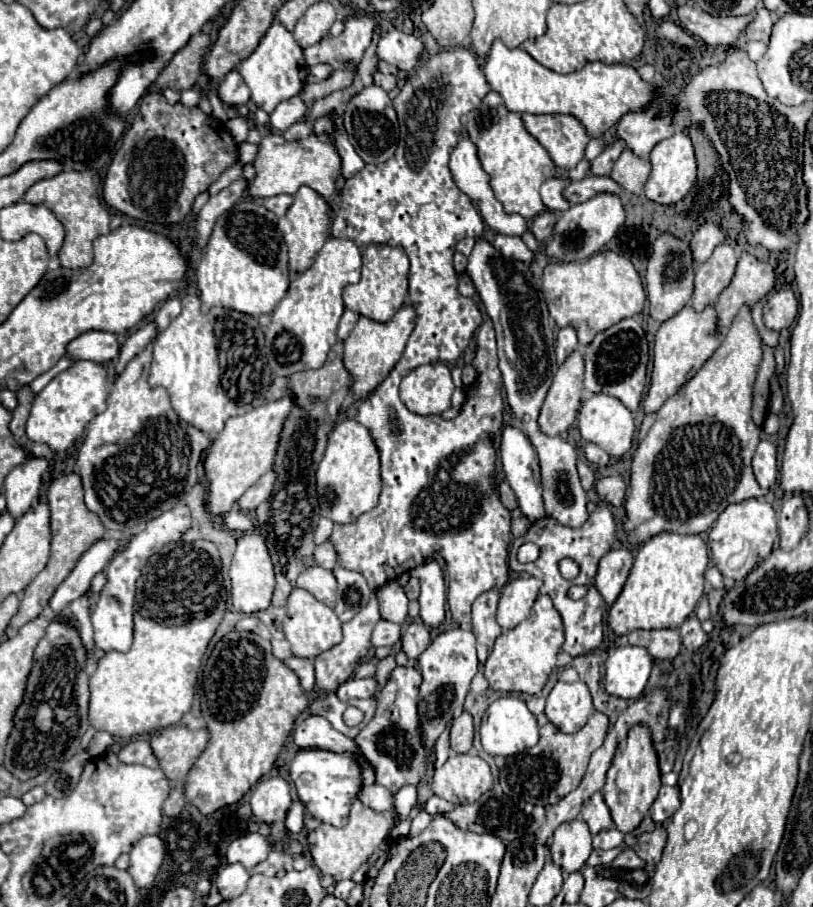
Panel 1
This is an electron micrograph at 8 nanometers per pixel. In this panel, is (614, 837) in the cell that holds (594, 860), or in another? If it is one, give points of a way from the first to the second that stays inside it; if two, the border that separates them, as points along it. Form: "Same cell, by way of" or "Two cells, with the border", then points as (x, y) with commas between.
Two cells, with the border (592, 849), (610, 850), (611, 848), (616, 848), (617, 846), (624, 845)

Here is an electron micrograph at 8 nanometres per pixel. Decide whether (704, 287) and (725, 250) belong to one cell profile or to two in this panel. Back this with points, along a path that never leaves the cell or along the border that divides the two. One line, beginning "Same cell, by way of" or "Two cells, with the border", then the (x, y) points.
Same cell, by way of (714, 264)

